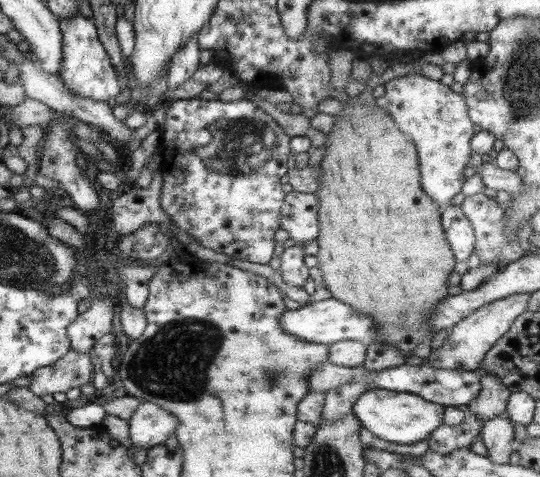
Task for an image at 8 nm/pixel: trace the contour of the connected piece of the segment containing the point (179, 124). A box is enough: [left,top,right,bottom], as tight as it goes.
[159,96,294,264]

